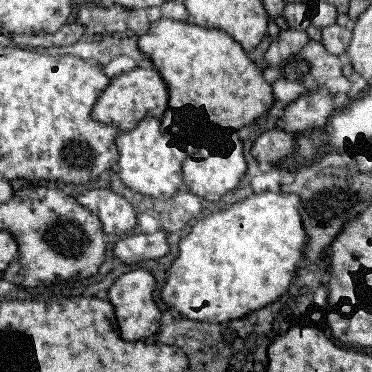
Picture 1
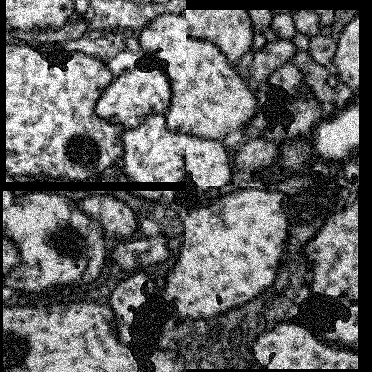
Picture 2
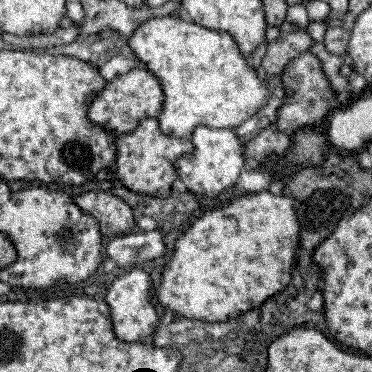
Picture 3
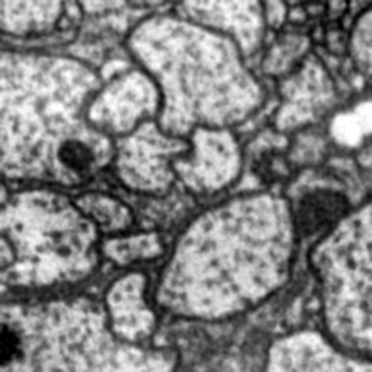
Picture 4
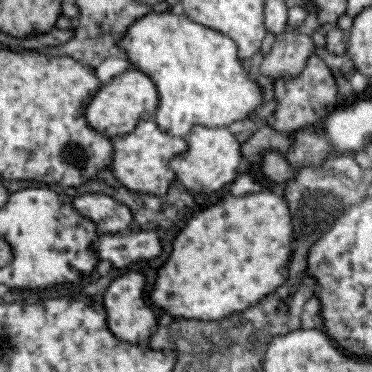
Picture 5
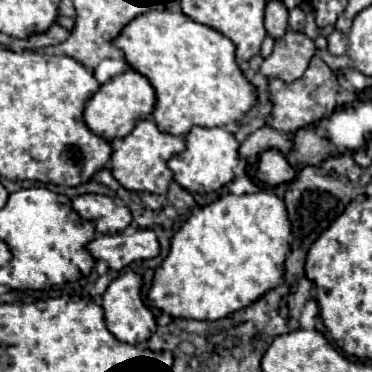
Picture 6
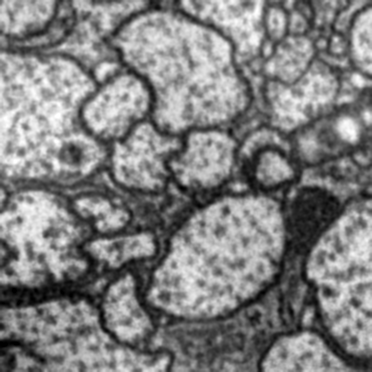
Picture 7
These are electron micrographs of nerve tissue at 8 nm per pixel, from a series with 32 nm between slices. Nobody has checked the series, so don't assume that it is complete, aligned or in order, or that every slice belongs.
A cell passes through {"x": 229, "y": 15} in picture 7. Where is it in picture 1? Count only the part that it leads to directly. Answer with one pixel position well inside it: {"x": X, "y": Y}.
{"x": 229, "y": 3}

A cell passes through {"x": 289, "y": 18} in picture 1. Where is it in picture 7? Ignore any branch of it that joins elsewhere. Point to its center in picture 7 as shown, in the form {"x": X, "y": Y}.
{"x": 299, "y": 25}

